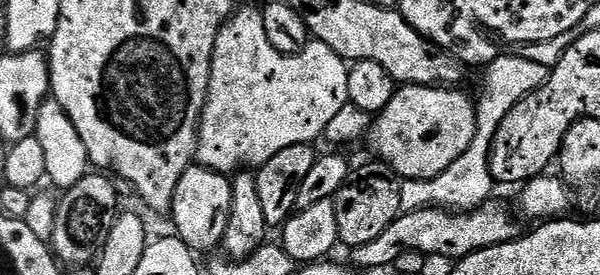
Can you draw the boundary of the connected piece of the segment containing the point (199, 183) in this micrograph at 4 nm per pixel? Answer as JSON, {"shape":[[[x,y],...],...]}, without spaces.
{"shape":[[[191,165],[173,185],[173,227],[176,238],[182,239],[190,251],[200,253],[220,248],[223,229],[230,213],[231,179],[228,174],[212,171],[200,165]]]}

